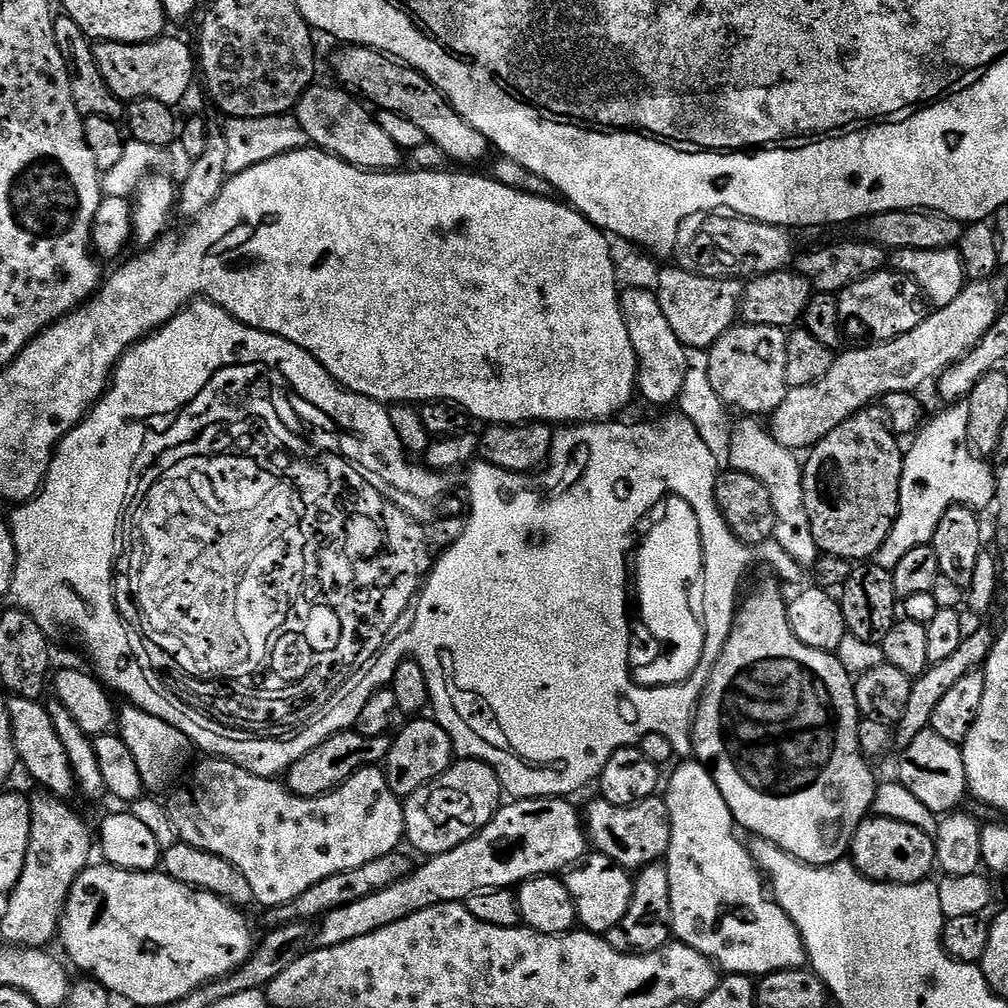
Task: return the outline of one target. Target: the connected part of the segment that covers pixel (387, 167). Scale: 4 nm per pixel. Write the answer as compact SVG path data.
M313 83L302 94L294 109L294 115L307 136L307 143L356 168L364 168L367 172L394 172L403 169L406 164L405 149L399 148L384 133L382 126L378 126L375 115L371 111L368 113L369 109L351 92L336 86L327 88L320 83Z

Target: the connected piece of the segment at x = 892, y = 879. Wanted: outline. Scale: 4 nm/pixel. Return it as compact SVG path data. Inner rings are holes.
M872 814L856 827L856 832L852 836L850 862L856 867L857 872L878 884L923 884L931 877L928 875L932 871L935 873L938 868L936 841L922 830L918 830L918 826L910 826L906 822L898 822L894 818Z

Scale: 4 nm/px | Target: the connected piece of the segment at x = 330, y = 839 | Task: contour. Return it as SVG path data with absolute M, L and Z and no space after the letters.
M204 758L204 761L200 765L198 764L191 769L190 775L183 783L171 789L170 795L167 797L169 800L166 801L168 821L172 823L177 837L183 843L194 846L198 850L206 850L210 854L218 854L218 858L226 858L226 862L238 866L238 870L242 870L242 875L246 877L246 882L250 882L253 901L257 905L259 903L264 904L263 907L265 909L276 908L280 904L294 902L294 898L298 898L298 894L303 894L305 890L310 890L310 886L322 882L322 878L330 878L330 874L354 870L354 866L366 866L366 862L374 862L374 858L378 858L382 854L390 854L397 851L405 839L404 805L401 797L396 796L394 790L390 790L384 773L379 767L373 766L358 770L344 784L335 788L333 792L327 792L324 796L296 796L293 792L289 792L283 783L266 776L255 776L253 772L247 772L242 766L234 763L233 760Z

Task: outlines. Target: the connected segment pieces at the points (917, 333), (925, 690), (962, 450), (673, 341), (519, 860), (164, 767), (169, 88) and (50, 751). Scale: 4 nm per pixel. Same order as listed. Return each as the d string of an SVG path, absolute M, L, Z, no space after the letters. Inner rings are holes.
M971 281L963 287L950 305L929 311L923 322L914 326L914 330L910 330L909 333L893 336L887 342L856 346L853 352L841 351L833 359L830 370L826 370L826 374L822 374L822 378L818 378L818 382L814 382L810 386L788 389L786 398L782 398L782 406L778 406L778 410L771 413L770 433L772 437L786 448L811 449L819 440L826 438L826 434L830 434L830 430L842 426L842 422L846 422L857 412L867 409L871 405L868 404L871 400L879 401L891 392L915 393L920 390L916 388L922 387L927 380L935 381L940 373L964 357L981 340L1002 313L1000 300L993 286L991 281Z
M980 628L977 632L969 631L958 646L958 650L950 654L950 658L945 658L937 664L929 664L921 676L913 679L910 702L906 702L906 710L902 718L894 725L894 744L897 749L902 750L910 746L910 742L914 742L914 738L918 738L918 734L922 734L922 730L926 730L931 725L934 710L938 707L938 702L942 702L942 694L946 694L946 690L950 690L966 674L977 671L983 665L992 649L993 639L994 632L988 628Z
M949 403L942 408L944 409L932 421L929 419L927 424L915 433L914 439L911 441L913 444L906 448L903 453L904 465L902 466L902 482L900 483L900 505L898 506L896 521L892 527L890 543L886 548L886 552L892 555L890 560L893 565L902 562L902 557L910 554L910 550L914 550L923 544L931 545L932 535L938 526L938 518L942 518L942 514L946 514L946 510L950 506L965 504L968 508L983 510L983 508L987 509L991 505L994 498L995 471L991 467L988 469L984 465L987 463L968 446L970 410L967 403Z
M627 289L620 297L620 309L636 355L636 387L652 404L675 405L686 375L686 349L658 306L655 291Z
M539 796L533 800L513 799L512 804L501 806L490 823L474 838L462 842L462 846L454 846L446 854L427 857L424 865L413 867L411 874L394 882L394 886L386 886L386 890L378 890L378 894L369 894L359 902L350 902L350 906L338 906L338 910L330 910L319 921L320 929L315 929L314 944L316 948L337 948L346 942L354 942L354 938L366 938L366 934L374 934L374 930L382 930L386 926L394 926L394 922L402 922L402 918L410 918L410 914L418 914L418 910L430 910L430 906L439 904L458 904L470 894L478 894L495 888L515 889L532 880L535 876L555 876L567 873L568 869L579 864L589 851L590 845L581 813L576 812L573 801L559 796Z
M131 706L121 707L118 712L118 732L124 737L126 747L130 749L130 754L138 765L138 774L142 774L145 793L164 791L167 793L189 771L193 763L192 740L186 738L182 730L170 726L170 722L162 722L162 718L154 718L154 714L146 710Z
M161 38L150 44L119 44L109 40L99 41L94 47L94 58L106 86L118 99L153 100L169 106L177 106L188 96L192 88L192 75L198 72L194 52L180 40Z
M12 696L8 702L8 713L12 723L12 737L16 747L16 759L22 765L22 768L25 768L44 787L41 789L45 793L61 798L71 797L71 792L75 793L77 791L74 770L70 766L70 758L66 754L65 748L62 747L62 738L58 738L58 730L54 730L47 707L40 700L27 700L26 698Z

